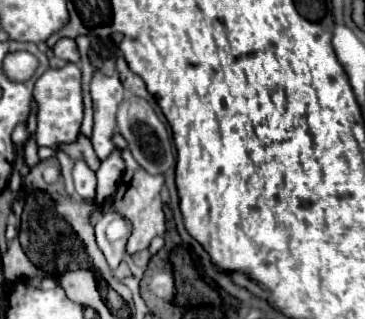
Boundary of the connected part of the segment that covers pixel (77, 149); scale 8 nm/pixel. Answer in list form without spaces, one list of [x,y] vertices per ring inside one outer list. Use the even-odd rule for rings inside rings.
[[[79,133],[77,141],[73,141],[73,143],[61,143],[57,149],[63,151],[63,153],[67,153],[71,159],[81,159],[81,161],[85,161],[85,163],[89,165],[89,169],[93,169],[93,171],[97,171],[99,165],[101,165],[101,161],[97,159],[97,155],[95,155],[95,151],[93,151],[91,141],[89,141],[83,133]]]

